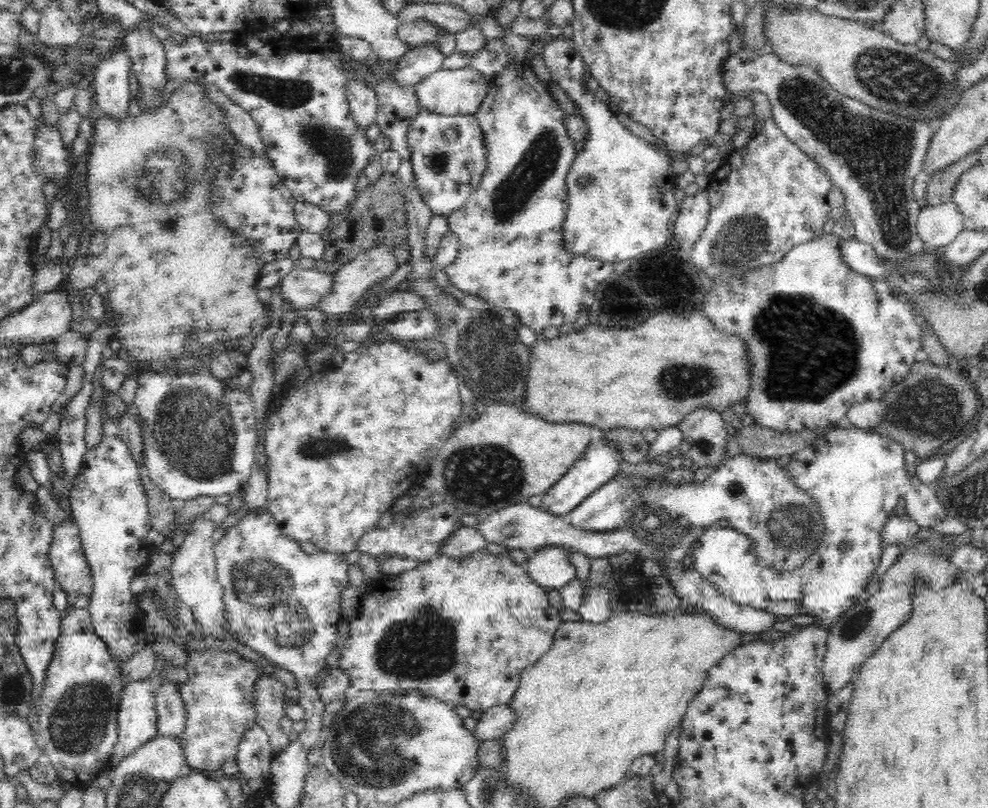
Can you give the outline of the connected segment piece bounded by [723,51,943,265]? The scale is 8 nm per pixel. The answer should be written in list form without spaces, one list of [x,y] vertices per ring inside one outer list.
[[[768,51],[745,63],[740,62],[738,54],[728,54],[723,66],[723,81],[731,102],[740,98],[740,92],[746,91],[758,90],[768,96],[773,119],[778,123],[778,127],[798,148],[818,161],[832,177],[832,184],[842,189],[842,193],[846,195],[844,206],[855,228],[854,236],[872,245],[880,260],[896,265],[908,258],[923,258],[932,252],[927,242],[920,237],[918,218],[921,207],[916,203],[912,188],[916,176],[924,170],[925,158],[932,137],[940,127],[942,115],[935,119],[913,119],[870,106],[857,98],[838,92],[820,75],[815,66],[784,63],[773,59]]]

